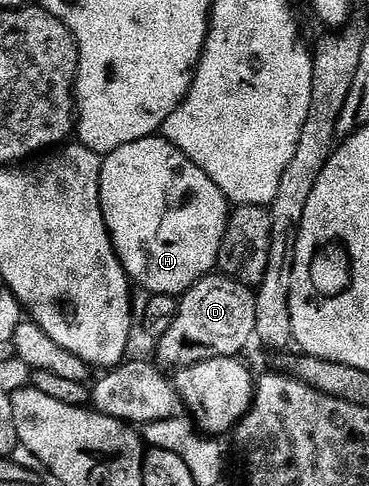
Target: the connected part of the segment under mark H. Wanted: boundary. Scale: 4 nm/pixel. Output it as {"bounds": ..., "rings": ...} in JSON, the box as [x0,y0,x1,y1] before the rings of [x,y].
{"bounds":[100,136,230,296],"rings":[[[153,136],[142,140],[134,140],[130,144],[122,144],[122,148],[118,148],[114,152],[103,155],[100,164],[100,203],[106,220],[106,228],[112,233],[112,243],[116,249],[116,255],[120,258],[120,263],[124,266],[124,271],[128,273],[129,279],[137,287],[140,285],[142,289],[148,290],[149,295],[174,294],[183,296],[194,283],[217,269],[222,240],[226,236],[226,228],[230,217],[228,197],[224,195],[222,188],[218,188],[218,184],[214,184],[214,180],[210,180],[210,176],[206,176],[206,172],[202,172],[202,168],[198,168],[198,164],[194,164],[194,160],[187,158],[178,147],[170,144],[167,138]]]}

